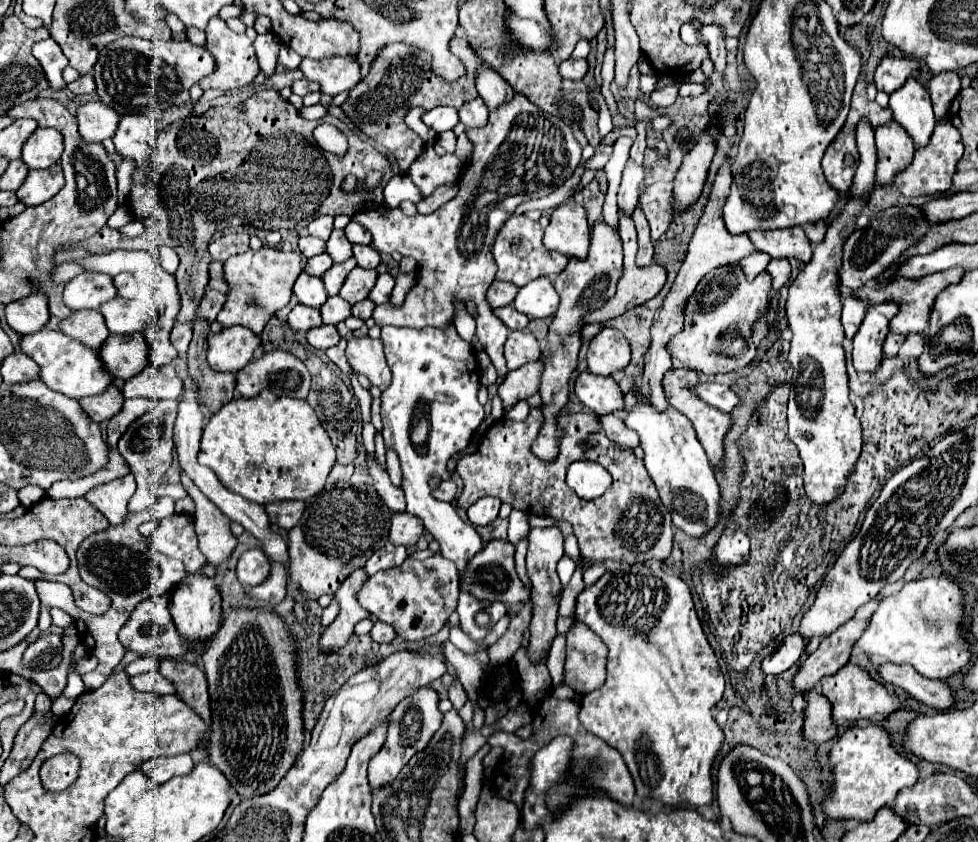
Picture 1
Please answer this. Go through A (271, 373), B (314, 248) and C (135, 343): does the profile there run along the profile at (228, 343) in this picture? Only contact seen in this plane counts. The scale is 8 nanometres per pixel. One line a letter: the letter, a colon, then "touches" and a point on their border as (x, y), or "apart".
A: touches (245, 366)
B: apart
C: apart

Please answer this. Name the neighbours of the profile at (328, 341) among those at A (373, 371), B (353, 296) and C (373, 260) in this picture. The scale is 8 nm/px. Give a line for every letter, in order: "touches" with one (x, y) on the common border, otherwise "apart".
A: touches (338, 331)
B: apart
C: apart

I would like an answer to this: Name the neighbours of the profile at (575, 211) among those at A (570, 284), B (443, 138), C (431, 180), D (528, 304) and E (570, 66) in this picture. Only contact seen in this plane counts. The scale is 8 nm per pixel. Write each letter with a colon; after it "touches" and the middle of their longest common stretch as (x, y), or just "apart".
A: touches (588, 249)
B: apart
C: apart
D: apart
E: apart

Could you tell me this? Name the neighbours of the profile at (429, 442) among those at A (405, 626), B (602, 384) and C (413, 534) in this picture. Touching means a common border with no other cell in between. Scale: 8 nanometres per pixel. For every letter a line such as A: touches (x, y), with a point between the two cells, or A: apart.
A: touches (452, 562)
B: apart
C: touches (417, 518)

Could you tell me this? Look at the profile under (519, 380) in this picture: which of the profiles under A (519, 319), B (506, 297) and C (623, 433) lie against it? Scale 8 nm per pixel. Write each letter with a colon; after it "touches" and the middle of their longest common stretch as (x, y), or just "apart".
A: apart
B: apart
C: apart

